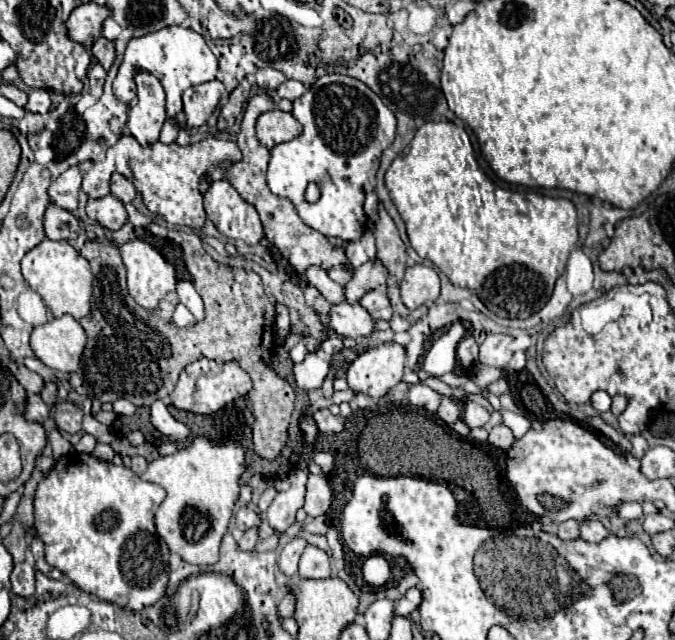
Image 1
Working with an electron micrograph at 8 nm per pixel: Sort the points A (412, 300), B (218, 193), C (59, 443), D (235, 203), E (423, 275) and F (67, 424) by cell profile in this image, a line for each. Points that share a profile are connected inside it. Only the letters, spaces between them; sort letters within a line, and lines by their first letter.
A E
B D
C
F

